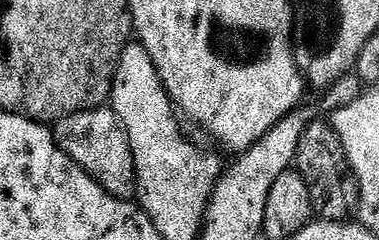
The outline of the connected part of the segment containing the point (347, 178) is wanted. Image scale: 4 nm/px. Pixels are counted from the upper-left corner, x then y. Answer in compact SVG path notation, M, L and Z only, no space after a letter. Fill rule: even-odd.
M311 121L300 137L300 147L294 158L296 174L308 185L314 214L328 223L344 223L355 218L358 209L358 185L353 169L348 163L341 137L329 122Z

